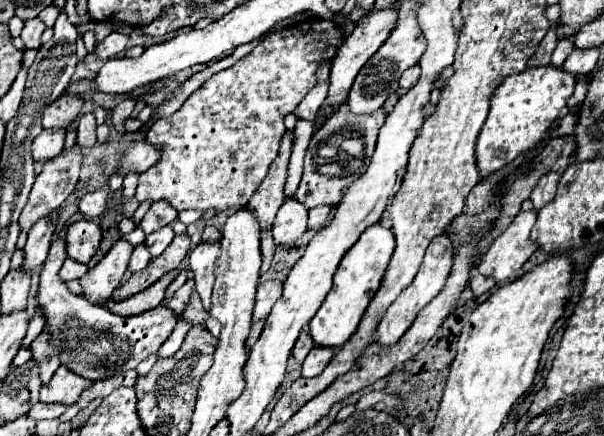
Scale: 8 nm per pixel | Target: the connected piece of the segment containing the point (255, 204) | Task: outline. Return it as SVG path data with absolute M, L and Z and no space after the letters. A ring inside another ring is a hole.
M285 133L283 143L281 143L281 151L279 151L277 159L273 161L273 167L269 167L269 175L265 177L265 181L257 189L257 195L253 195L253 199L247 205L249 211L257 217L259 225L261 225L261 257L263 257L261 273L265 273L271 267L271 259L275 253L271 225L273 225L273 219L275 219L279 207L285 201L283 185L287 179L287 165L289 165L291 147L293 147L291 135Z

